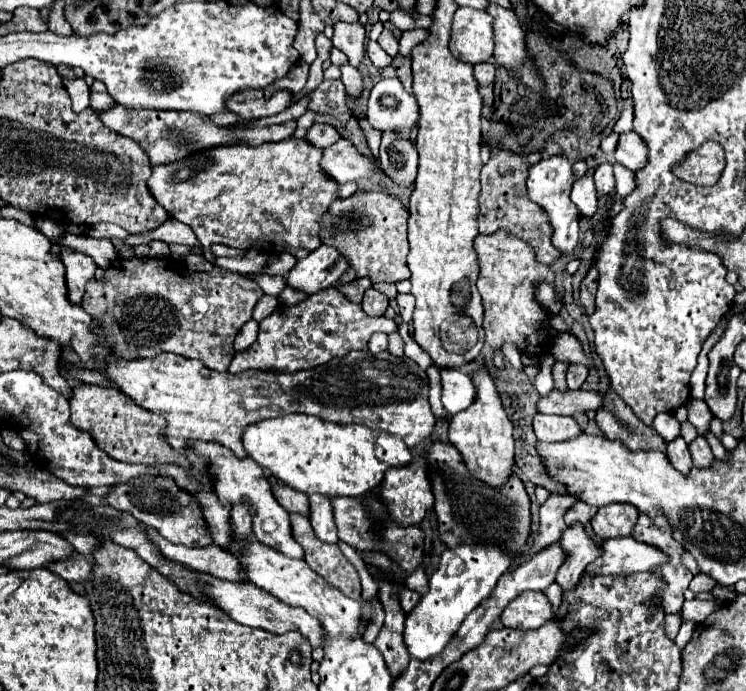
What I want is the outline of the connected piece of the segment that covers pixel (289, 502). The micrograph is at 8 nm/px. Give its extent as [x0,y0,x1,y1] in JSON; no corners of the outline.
[272,484,310,516]

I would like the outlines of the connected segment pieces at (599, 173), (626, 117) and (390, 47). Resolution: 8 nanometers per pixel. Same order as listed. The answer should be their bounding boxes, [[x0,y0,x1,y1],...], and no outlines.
[[594,162,614,196],[614,108,632,134],[378,28,398,56]]

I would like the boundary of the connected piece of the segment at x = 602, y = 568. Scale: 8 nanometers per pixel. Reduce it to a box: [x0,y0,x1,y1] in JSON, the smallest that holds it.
[586,538,670,576]

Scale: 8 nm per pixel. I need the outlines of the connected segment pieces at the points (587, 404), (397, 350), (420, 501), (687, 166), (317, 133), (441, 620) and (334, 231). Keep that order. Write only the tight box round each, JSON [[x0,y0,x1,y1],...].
[[538,390,604,416],[388,332,404,356],[380,456,434,526],[676,142,724,186],[306,124,342,148],[404,546,512,660],[322,192,410,282]]

